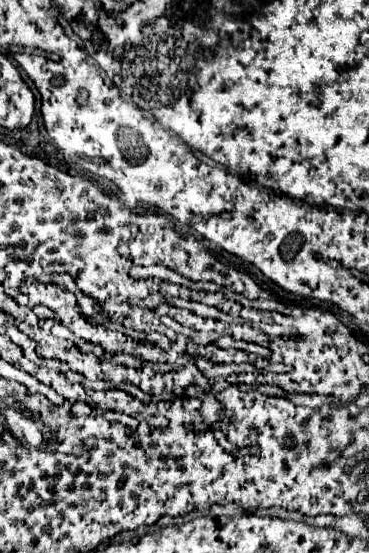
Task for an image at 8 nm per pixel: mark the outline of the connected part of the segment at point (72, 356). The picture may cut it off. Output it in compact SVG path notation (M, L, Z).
M71 341L67 342L67 349L67 362L60 367L62 372L65 373L68 370L73 370L93 381L107 380L100 367L101 363L93 354L83 354Z

